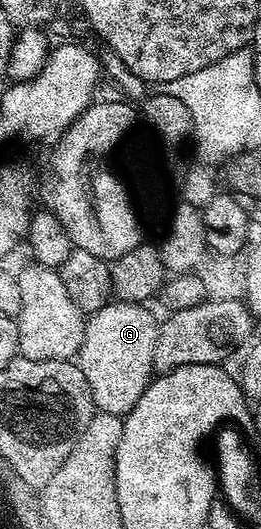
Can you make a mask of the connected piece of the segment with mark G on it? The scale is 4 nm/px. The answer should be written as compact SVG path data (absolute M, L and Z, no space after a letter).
M109 301L86 316L77 362L85 373L85 381L89 381L91 396L100 411L126 417L153 378L153 351L160 320L155 319L149 308L141 303Z

